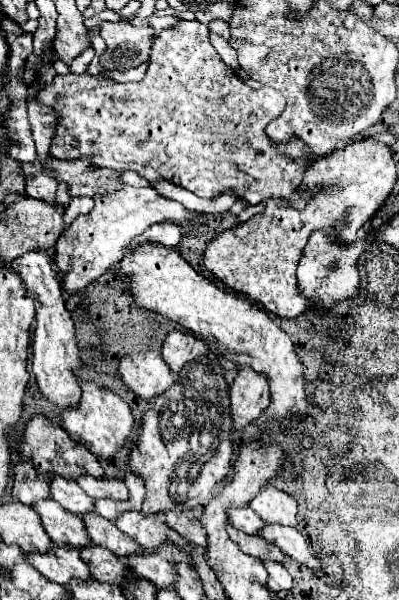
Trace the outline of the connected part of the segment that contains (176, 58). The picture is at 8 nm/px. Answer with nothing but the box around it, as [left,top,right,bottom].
[38,19,310,207]

